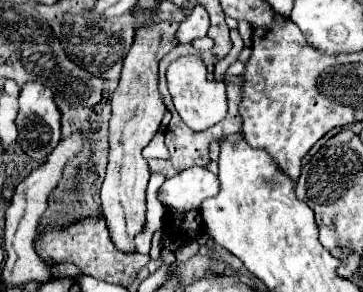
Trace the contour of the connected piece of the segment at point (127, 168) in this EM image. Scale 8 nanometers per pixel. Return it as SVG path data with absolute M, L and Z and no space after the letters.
M154 23L152 27L142 27L136 41L124 59L124 69L120 73L120 85L111 99L109 120L110 155L108 171L100 191L100 201L104 209L104 219L112 237L112 243L124 251L134 253L134 237L144 231L146 225L146 187L150 179L148 161L142 157L142 149L152 141L160 129L160 121L166 113L166 105L158 91L158 63L160 59L176 47L178 23Z

